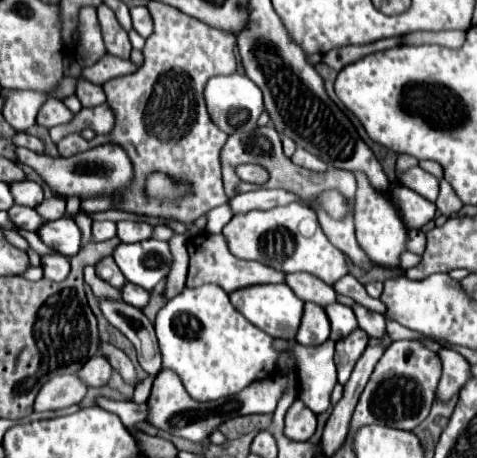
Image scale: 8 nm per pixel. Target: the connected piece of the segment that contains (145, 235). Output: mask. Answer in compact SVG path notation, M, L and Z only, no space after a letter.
M119 221L117 223L117 239L121 243L137 243L143 239L149 239L153 233L153 227L149 223L141 221Z

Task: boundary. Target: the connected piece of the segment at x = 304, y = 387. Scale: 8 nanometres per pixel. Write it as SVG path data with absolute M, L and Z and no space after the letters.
M329 339L319 347L305 347L305 345L295 345L293 351L297 355L297 373L299 373L298 398L317 415L323 413L331 403L329 403L329 395L337 383L337 371L335 371L335 363L333 363L333 349L335 343Z

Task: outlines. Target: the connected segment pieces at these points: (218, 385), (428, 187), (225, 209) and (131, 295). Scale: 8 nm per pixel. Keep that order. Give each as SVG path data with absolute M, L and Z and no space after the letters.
M217 285L183 289L169 299L157 313L155 331L163 367L177 371L187 393L197 401L215 401L235 395L253 381L277 373L275 361L279 353L273 349L273 337L249 323Z
M411 167L405 173L397 173L397 181L401 185L413 189L415 193L421 193L421 197L425 197L427 201L437 199L439 181L431 173L425 173L421 167Z
M225 203L225 205L221 205L221 207L215 207L215 209L211 209L209 213L207 213L207 231L209 233L221 233L221 229L223 229L223 225L225 223L229 223L229 219L231 219L231 207L229 207L229 203Z
M125 283L121 287L121 299L133 307L143 307L147 301L149 301L149 293L145 289L141 289L139 285L133 285L133 283Z

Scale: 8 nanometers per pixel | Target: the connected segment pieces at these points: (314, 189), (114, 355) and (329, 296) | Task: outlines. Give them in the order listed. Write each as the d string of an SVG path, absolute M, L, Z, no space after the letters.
M257 127L253 133L233 133L229 135L227 143L221 149L221 171L223 171L223 185L225 185L225 193L227 197L235 197L237 193L245 193L245 191L253 191L253 185L241 181L235 173L235 167L241 163L257 163L263 165L269 171L269 181L263 185L267 189L289 189L291 193L297 193L303 201L311 201L317 197L317 193L325 191L325 189L339 189L349 201L355 199L355 175L343 169L335 169L329 167L325 173L315 173L309 169L301 169L297 165L291 163L291 159L287 159L283 155L281 149L281 139L277 135L277 131L273 127Z
M103 343L103 345L101 345L101 351L107 355L109 363L113 365L115 371L119 371L119 375L123 377L123 381L125 381L127 385L137 387L137 385L141 383L141 379L137 377L135 367L133 367L133 363L131 363L131 359L129 359L123 351L119 351L117 347L113 347L111 343Z
M287 273L285 283L303 301L311 301L311 303L317 303L321 307L331 305L335 301L333 287L323 283L321 279L313 277L311 273Z

